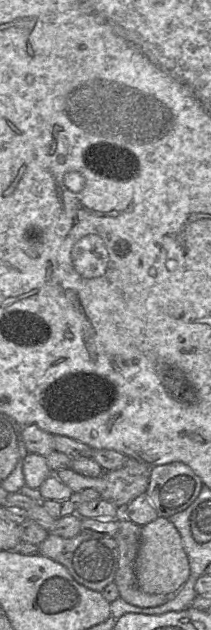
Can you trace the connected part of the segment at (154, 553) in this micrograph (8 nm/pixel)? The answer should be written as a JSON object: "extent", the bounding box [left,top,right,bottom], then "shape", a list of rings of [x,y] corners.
{"extent":[135,516,190,594],"shape":[[[158,516],[141,527],[135,573],[140,589],[147,594],[176,594],[188,580],[190,575],[188,557],[179,532],[168,518]]]}

